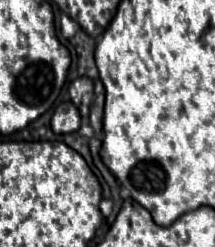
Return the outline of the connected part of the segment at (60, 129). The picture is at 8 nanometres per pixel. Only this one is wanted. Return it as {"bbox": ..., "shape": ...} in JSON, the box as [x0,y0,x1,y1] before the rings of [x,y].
{"bbox":[50,102,80,134],"shape":[[[64,102],[54,110],[54,116],[52,116],[50,124],[52,124],[52,130],[56,134],[76,132],[80,128],[80,114],[78,114],[78,110],[72,102]]]}

